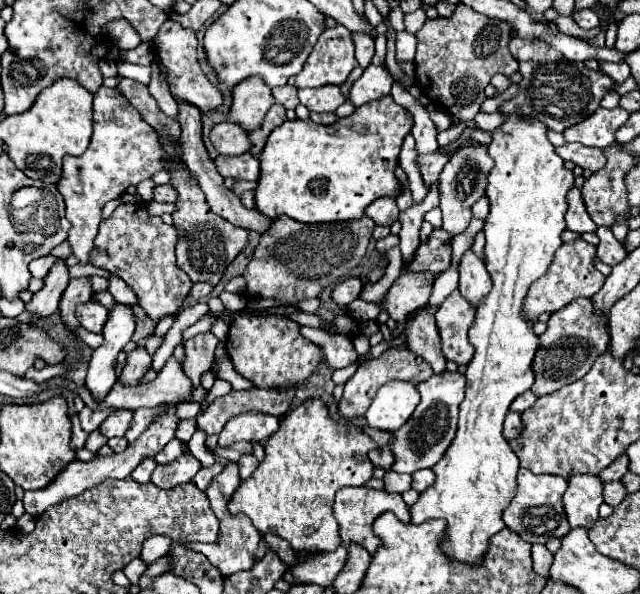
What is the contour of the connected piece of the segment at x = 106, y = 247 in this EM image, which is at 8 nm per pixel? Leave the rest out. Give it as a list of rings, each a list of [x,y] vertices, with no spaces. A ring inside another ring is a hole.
[[[123,203],[119,205],[111,217],[101,221],[99,233],[95,237],[95,249],[91,251],[91,265],[107,269],[115,275],[119,275],[139,297],[139,305],[147,311],[147,315],[153,321],[159,321],[167,313],[179,313],[183,309],[183,299],[187,297],[191,289],[191,279],[187,273],[183,273],[175,263],[175,245],[177,245],[179,233],[173,225],[165,225],[161,217],[149,215],[145,203]]]

